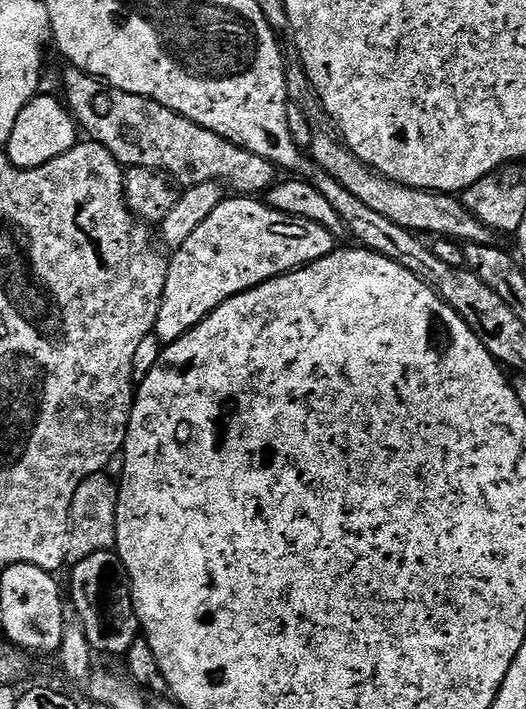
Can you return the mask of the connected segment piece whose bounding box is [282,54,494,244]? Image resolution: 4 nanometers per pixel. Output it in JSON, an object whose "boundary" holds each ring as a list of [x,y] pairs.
{"boundary":[[[285,55],[282,60],[282,64],[285,64],[282,74],[286,78],[289,101],[296,104],[298,110],[302,110],[302,114],[306,114],[306,122],[310,122],[312,131],[310,159],[318,166],[322,166],[322,170],[326,170],[326,174],[330,174],[330,178],[334,178],[334,182],[338,182],[343,188],[350,190],[350,194],[354,194],[354,198],[359,198],[364,205],[370,206],[370,210],[375,210],[377,214],[390,218],[390,222],[407,228],[410,232],[417,234],[433,232],[436,236],[449,236],[450,239],[460,240],[459,242],[464,244],[493,243],[494,233],[465,210],[459,195],[428,192],[425,188],[411,188],[405,184],[399,184],[396,180],[383,176],[366,162],[358,159],[352,149],[334,131],[332,119],[320,104],[320,97],[312,91],[312,83],[302,66],[299,55],[291,55]]]}

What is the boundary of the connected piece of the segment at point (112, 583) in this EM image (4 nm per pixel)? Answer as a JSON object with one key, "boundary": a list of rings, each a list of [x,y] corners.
{"boundary":[[[115,551],[95,552],[80,558],[72,568],[71,607],[76,608],[85,626],[86,638],[93,653],[123,657],[141,635],[140,619],[132,604],[132,589],[123,564]]]}

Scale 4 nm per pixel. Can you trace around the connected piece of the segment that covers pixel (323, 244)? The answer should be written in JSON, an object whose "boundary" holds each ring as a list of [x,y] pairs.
{"boundary":[[[225,198],[219,206],[182,242],[180,248],[171,253],[167,261],[168,277],[164,287],[162,306],[158,310],[158,322],[154,333],[155,339],[164,340],[165,345],[173,344],[179,336],[185,336],[196,324],[210,315],[218,306],[234,298],[239,292],[248,292],[259,284],[265,284],[275,276],[285,276],[287,272],[295,272],[305,264],[312,264],[334,250],[334,238],[322,226],[310,222],[301,216],[287,216],[284,212],[276,212],[267,203],[256,198]]]}

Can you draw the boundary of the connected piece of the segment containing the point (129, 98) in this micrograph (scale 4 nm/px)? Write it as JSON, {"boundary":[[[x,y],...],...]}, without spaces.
{"boundary":[[[92,78],[87,82],[89,84],[69,86],[68,92],[72,97],[66,100],[67,107],[78,121],[79,127],[83,131],[85,128],[92,132],[91,139],[110,150],[110,154],[121,166],[151,168],[167,174],[184,188],[228,180],[227,187],[232,187],[236,194],[267,193],[277,179],[277,169],[266,158],[250,154],[246,149],[198,126],[193,120],[187,120],[185,116],[163,108],[158,102],[129,92],[119,93],[116,99],[120,100],[111,100],[104,93],[106,88],[101,81]]]}

